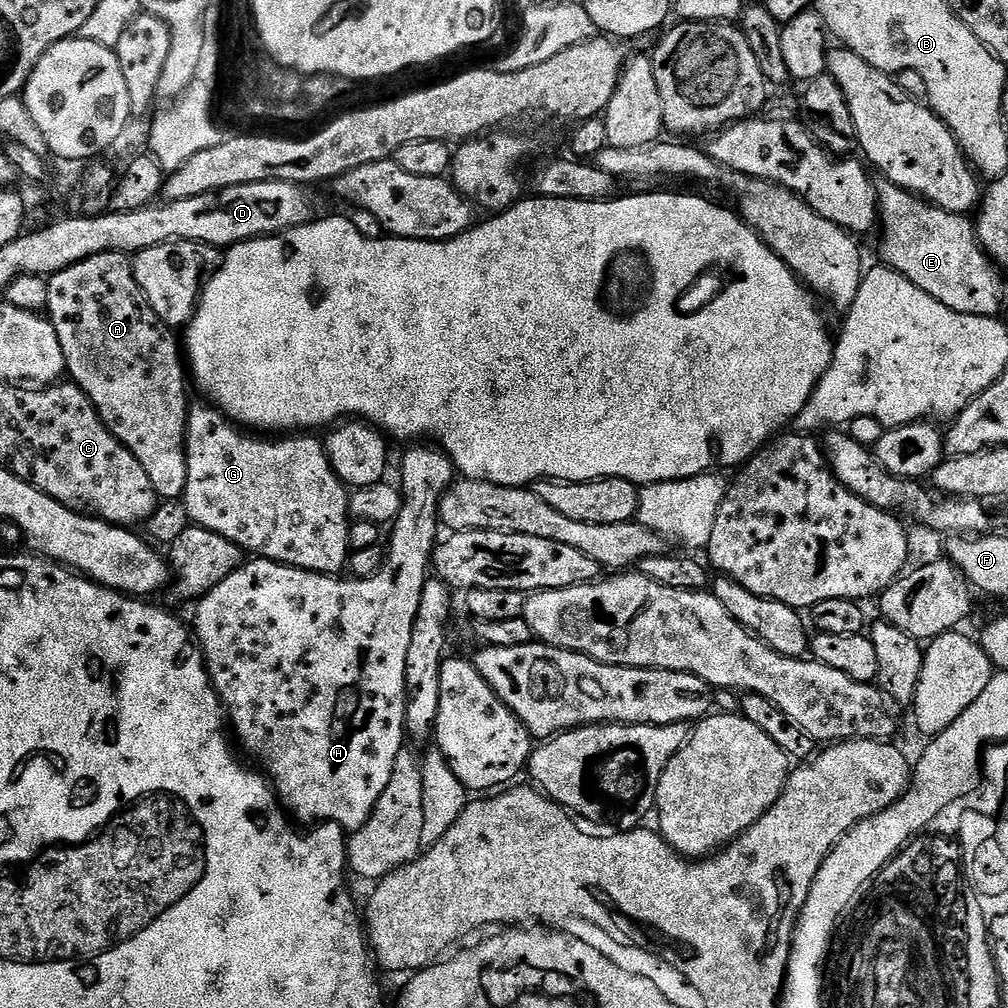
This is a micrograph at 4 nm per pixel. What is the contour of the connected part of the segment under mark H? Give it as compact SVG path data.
M412 446L412 447L409 447L409 448L412 448L412 449L410 449L410 450L409 450L409 452L408 452L408 453L406 453L406 454L405 454L405 456L404 456L404 460L403 460L403 459L402 459L402 463L401 463L401 464L400 464L400 472L399 472L399 475L398 475L398 487L399 487L399 489L400 489L400 491L401 491L401 493L402 493L402 496L403 496L403 500L402 500L402 503L401 503L401 505L400 505L400 512L399 512L399 514L398 514L398 515L397 515L397 516L396 516L396 519L395 519L395 521L394 521L394 527L393 527L393 528L392 528L392 529L391 529L391 531L392 531L392 530L393 530L393 532L392 532L392 541L390 541L390 542L389 542L389 544L386 544L386 559L385 559L385 561L384 561L384 564L383 564L383 566L382 566L382 567L381 567L381 568L380 568L380 572L379 572L379 573L378 573L378 574L374 574L374 575L373 575L373 576L371 576L371 577L370 577L370 578L366 578L366 579L365 579L365 580L358 580L358 579L355 579L355 578L347 578L347 579L348 579L348 580L340 580L340 579L344 579L344 578L337 578L337 577L336 577L336 576L324 576L324 575L322 575L322 574L321 574L321 572L307 572L307 571L306 571L306 570L302 570L302 569L301 569L301 568L291 568L291 566L289 566L289 564L279 564L279 563L278 563L278 562L274 562L274 561L273 561L273 560L261 560L261 559L259 559L259 558L252 558L252 559L249 559L249 560L248 560L248 561L247 561L247 562L245 562L245 563L243 563L243 564L241 564L241 565L240 565L240 568L239 568L239 569L238 569L238 570L234 570L234 574L230 574L230 578L226 578L226 579L225 579L225 580L223 580L223 581L222 581L222 582L218 582L218 586L214 586L214 587L213 587L213 588L212 588L212 590L211 590L211 592L209 592L209 593L208 593L208 595L207 595L207 597L206 597L206 598L204 598L204 599L201 599L201 600L200 600L200 601L199 601L199 604L198 604L198 607L200 607L200 613L198 613L198 614L197 614L197 616L196 616L196 628L195 628L195 624L194 624L194 636L195 636L195 639L196 639L196 640L197 640L197 641L198 641L198 647L199 647L199 649L200 649L200 651L201 651L201 652L203 652L203 654L204 654L204 665L205 665L205 666L207 666L207 667L208 667L208 676L209 676L209 678L211 678L211 680L212 680L212 685L213 685L213 686L214 686L214 690L215 690L215 691L216 691L216 692L217 692L217 694L219 694L219 696L220 696L220 702L221 702L221 704L223 704L223 706L224 706L224 711L225 711L225 713L226 713L226 720L227 720L227 723L228 723L228 724L229 724L229 725L230 725L230 728L231 728L231 731L232 731L232 732L233 732L233 733L234 733L234 736L235 736L235 732L234 732L234 731L236 731L236 736L237 736L237 738L238 738L238 739L240 739L240 744L241 744L241 746L242 746L242 747L244 747L244 748L245 748L245 750L246 750L246 751L248 751L248 752L249 752L249 754L250 754L250 755L252 755L252 756L253 756L253 758L254 758L254 759L256 759L256 760L257 760L257 762L258 762L258 763L260 763L260 764L261 764L261 766L260 766L260 765L259 765L259 767L260 767L260 768L261 768L261 769L262 769L262 772L263 772L263 775L264 775L264 776L265 776L265 777L267 777L267 779L268 779L268 780L269 780L269 781L270 781L270 783L271 783L271 785L272 785L272 787L273 787L273 789L274 789L274 791L275 791L275 793L276 793L276 795L277 795L277 797L278 797L278 799L279 799L279 801L280 801L280 803L281 803L281 805L283 805L283 807L284 807L284 808L285 808L285 809L287 809L287 811L288 811L288 812L289 812L289 813L291 813L291 815L292 815L292 816L293 816L293 817L295 817L295 819L296 819L296 820L297 820L297 821L299 821L299 820L298 820L298 819L300 819L300 820L312 820L312 821L311 821L311 822L331 822L331 823L333 823L333 824L339 824L339 825L340 825L340 827L341 827L341 828L343 828L343 829L344 829L344 831L345 831L345 833L348 833L348 834L351 834L351 833L354 833L354 832L357 832L357 831L359 831L359 829L360 829L360 828L361 828L361 827L362 827L362 826L363 826L363 824L364 824L364 823L366 823L366 821L367 821L367 820L368 820L368 819L369 819L369 818L370 818L370 816L371 816L371 812L372 812L372 808L373 808L373 807L374 807L374 806L375 806L375 804L376 804L376 803L377 803L377 802L378 802L378 800L379 800L379 799L380 799L380 798L381 798L381 796L382 796L382 792L383 792L383 791L384 791L384 790L386 790L386 786L387 786L387 783L388 783L388 782L390 782L390 776L391 776L391 774L392 774L392 771L393 771L393 770L394 770L394 764L395 764L395 759L396 759L396 758L398 758L398 754L399 754L399 752L400 752L400 750L401 750L401 749L403 749L403 748L404 748L404 747L405 747L405 744L406 744L406 733L405 733L405 731L404 731L404 711L405 711L405 710L406 710L406 702L407 702L407 701L408 701L408 695L407 695L407 694L406 694L406 650L410 650L410 634L411 634L411 633L412 633L412 631L413 631L413 630L414 630L414 618L415 618L415 617L416 617L416 615L417 615L417 614L418 614L418 606L419 606L419 605L420 605L420 599L421 599L421 598L422 598L422 590L423 590L423 589L424 589L424 583L426 583L426 582L427 582L427 580L428 580L428 579L430 579L430 544L429 544L429 548L428 548L428 540L432 540L432 539L433 539L433 540L432 540L432 541L435 541L435 540L436 540L436 539L437 539L437 536L436 536L436 528L437 528L437 529L438 529L438 517L439 517L439 515L440 515L440 499L442 499L442 497L443 497L443 496L444 496L444 495L446 495L446 493L447 493L447 492L448 492L448 490L449 490L449 488L451 488L451 487L452 487L452 485L453 485L453 483L454 483L454 465L453 465L453 462L452 462L452 459L451 459L451 458L450 458L450 457L449 457L449 456L448 456L448 454L447 454L447 452L445 452L445 451L444 451L444 449L443 449L443 448L441 448L441 447L439 447L439 446L431 446L431 447L432 447L432 448L420 448L420 447L424 447L424 446Z

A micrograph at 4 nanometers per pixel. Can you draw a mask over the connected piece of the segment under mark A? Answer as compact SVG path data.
M104 252L102 255L94 255L66 270L54 273L54 275L47 277L47 281L48 307L46 316L52 321L54 330L58 334L58 342L62 346L62 354L64 355L64 366L71 383L78 385L86 394L86 398L90 398L90 402L96 407L96 413L102 418L102 422L108 427L110 434L114 434L114 438L118 438L118 442L122 442L122 446L126 446L126 450L130 450L130 454L134 454L134 458L138 458L142 470L146 470L146 474L161 501L179 501L186 490L184 435L188 429L190 403L188 404L188 388L184 385L186 364L182 359L182 348L178 343L177 333L173 329L167 328L158 318L158 314L154 314L154 310L150 310L150 302L146 302L146 294L142 294L142 290L134 278L132 261L125 253Z

